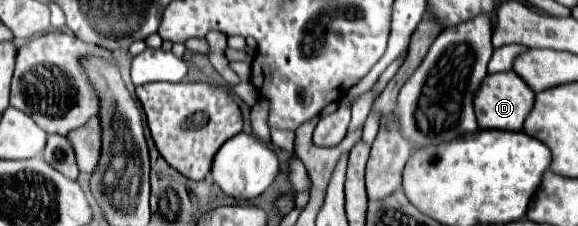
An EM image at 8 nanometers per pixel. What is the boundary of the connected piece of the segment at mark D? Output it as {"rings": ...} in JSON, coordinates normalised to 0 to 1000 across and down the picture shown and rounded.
{"rings":[[[875,314],[869,332],[844,332],[827,394],[827,429],[820,429],[820,482],[830,571],[875,571],[875,580],[903,580],[910,518],[924,473],[927,412],[910,376],[910,358],[889,314]]]}

